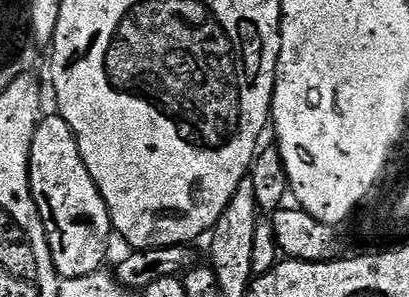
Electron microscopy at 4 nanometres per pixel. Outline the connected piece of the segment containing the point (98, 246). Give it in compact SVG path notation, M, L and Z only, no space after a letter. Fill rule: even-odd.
M45 116L36 126L28 156L28 178L32 198L44 224L48 254L57 274L67 279L101 272L103 265L100 264L108 253L108 240L114 237L112 220L100 189L90 171L86 171L74 131L63 117Z

